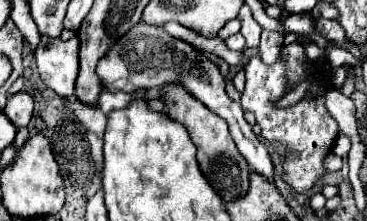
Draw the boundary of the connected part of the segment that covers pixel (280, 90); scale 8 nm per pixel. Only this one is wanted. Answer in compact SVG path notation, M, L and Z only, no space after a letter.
M253 56L245 66L247 84L241 96L241 104L245 110L251 110L257 116L257 124L261 126L261 136L267 142L283 144L287 148L287 156L283 158L281 178L299 194L309 194L323 178L325 174L323 162L327 154L333 150L339 134L339 126L325 106L325 92L331 88L331 74L329 72L325 74L325 72L327 70L323 70L323 66L319 64L315 64L315 70L313 66L309 66L305 76L305 80L309 80L309 88L303 100L293 106L279 108L277 102L293 88L285 74L285 60L279 58L275 64L267 66L261 62L259 56Z

